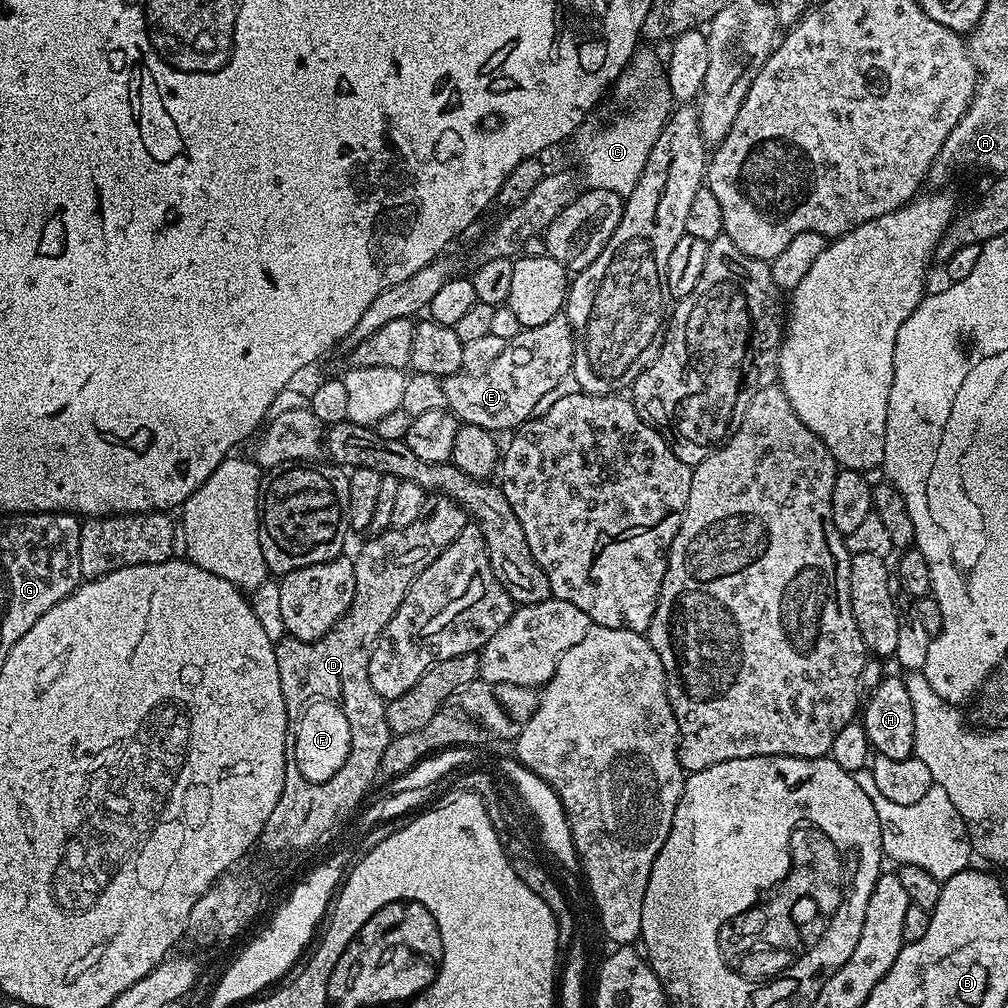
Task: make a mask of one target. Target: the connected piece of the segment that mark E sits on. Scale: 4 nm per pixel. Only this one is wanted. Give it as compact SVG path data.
M567 315L550 318L550 322L542 322L542 326L521 328L516 337L505 343L502 354L498 354L486 370L473 373L461 370L453 376L443 377L447 409L461 425L484 427L493 434L515 430L532 419L532 411L542 394L554 390L560 377L571 373L576 351L578 345Z

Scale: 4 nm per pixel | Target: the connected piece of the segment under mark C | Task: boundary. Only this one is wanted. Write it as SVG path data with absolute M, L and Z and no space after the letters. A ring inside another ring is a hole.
M644 50L637 51L630 67L616 81L615 91L624 100L636 100L632 104L632 109L629 112L622 113L621 116L614 117L605 128L596 128L593 132L581 131L575 141L575 143L577 142L576 156L580 159L581 166L584 167L584 176L589 180L587 183L591 187L605 188L611 192L617 192L621 198L626 198L632 193L634 186L638 186L638 178L642 178L646 158L650 158L650 150L654 146L654 142L658 142L658 134L664 129L664 122L670 115L668 104L673 103L673 98L668 89L667 79L662 75L661 69L660 72L656 69L655 54L644 52Z

